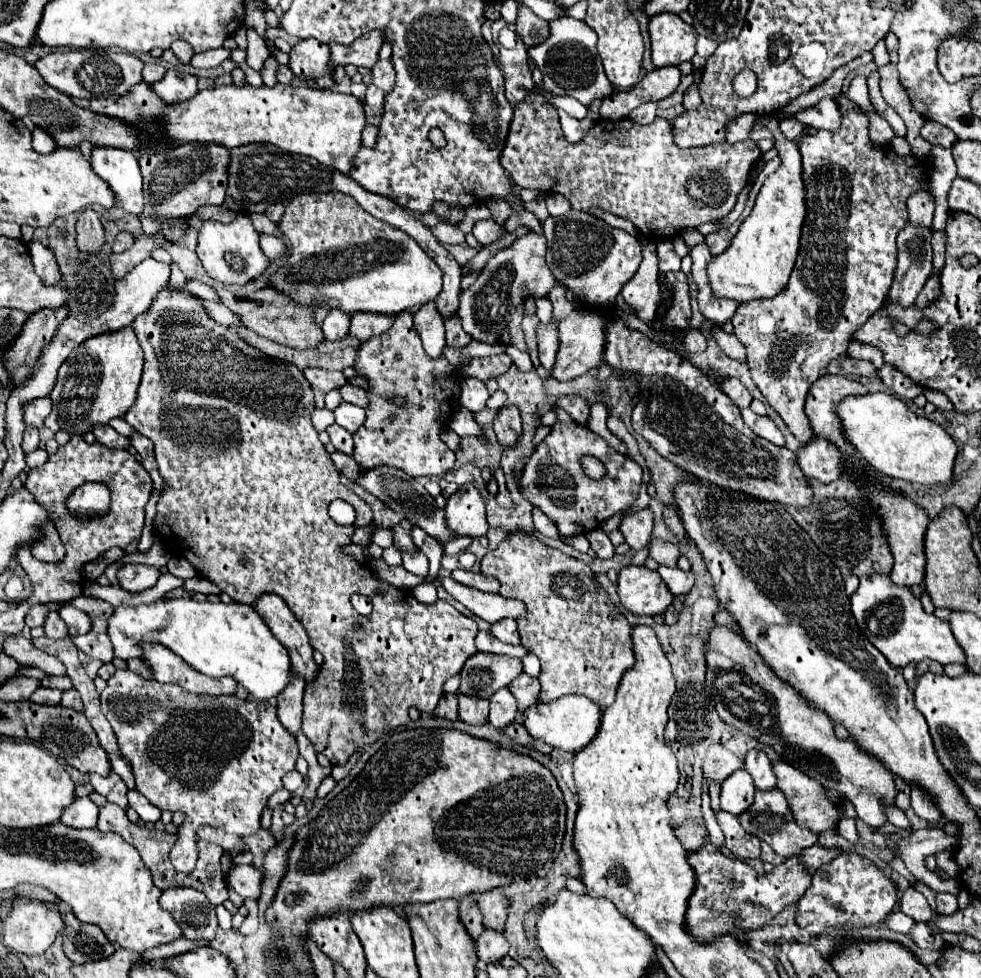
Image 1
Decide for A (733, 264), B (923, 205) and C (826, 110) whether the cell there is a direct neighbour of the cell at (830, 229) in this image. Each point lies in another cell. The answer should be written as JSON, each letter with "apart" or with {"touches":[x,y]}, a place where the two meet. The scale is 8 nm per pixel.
{"A":{"touches":[799,239]},"B":{"touches":[906,202]},"C":{"touches":[830,130]}}

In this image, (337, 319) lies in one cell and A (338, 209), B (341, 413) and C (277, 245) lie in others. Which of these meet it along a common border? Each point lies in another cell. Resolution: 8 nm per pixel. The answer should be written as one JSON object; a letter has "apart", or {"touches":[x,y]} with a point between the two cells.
{"A":{"touches":[342,310]},"B":"apart","C":"apart"}

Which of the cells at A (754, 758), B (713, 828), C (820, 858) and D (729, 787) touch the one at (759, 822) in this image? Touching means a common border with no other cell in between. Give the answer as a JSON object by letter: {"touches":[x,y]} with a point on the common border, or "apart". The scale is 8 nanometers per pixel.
{"A":{"touches":[765,790]},"B":"apart","C":{"touches":[806,847]},"D":{"touches":[751,805]}}

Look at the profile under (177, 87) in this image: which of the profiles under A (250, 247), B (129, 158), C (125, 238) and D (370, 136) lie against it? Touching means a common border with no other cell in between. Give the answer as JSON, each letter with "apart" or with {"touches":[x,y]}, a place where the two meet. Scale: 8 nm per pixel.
{"A":"apart","B":"apart","C":"apart","D":"apart"}

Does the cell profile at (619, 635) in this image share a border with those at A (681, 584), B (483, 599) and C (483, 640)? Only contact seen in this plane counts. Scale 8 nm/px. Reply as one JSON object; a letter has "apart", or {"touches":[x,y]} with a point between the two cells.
{"A":"apart","B":{"touches":[518,601]},"C":{"touches":[525,648]}}

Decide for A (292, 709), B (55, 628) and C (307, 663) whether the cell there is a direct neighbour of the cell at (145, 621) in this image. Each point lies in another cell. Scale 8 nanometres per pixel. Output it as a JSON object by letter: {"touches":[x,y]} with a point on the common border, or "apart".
{"A":{"touches":[285,687]},"B":"apart","C":{"touches":[275,636]}}

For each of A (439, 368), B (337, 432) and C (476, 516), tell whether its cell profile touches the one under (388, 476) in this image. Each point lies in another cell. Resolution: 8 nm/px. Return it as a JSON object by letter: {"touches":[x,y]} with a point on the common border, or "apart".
{"A":{"touches":[394,467]},"B":"apart","C":{"touches":[447,524]}}

